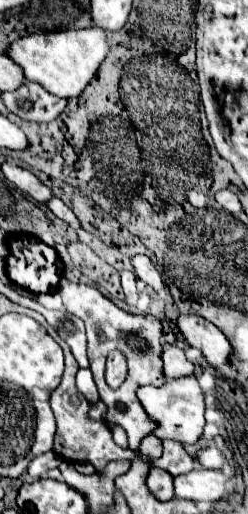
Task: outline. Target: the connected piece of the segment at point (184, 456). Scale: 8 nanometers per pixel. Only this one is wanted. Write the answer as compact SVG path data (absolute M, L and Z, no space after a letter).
M165 441L163 455L159 459L155 459L151 465L159 467L159 469L165 469L173 477L179 475L179 473L187 473L187 471L191 471L191 469L197 467L197 463L185 451L185 447L181 443L175 443L175 441Z

